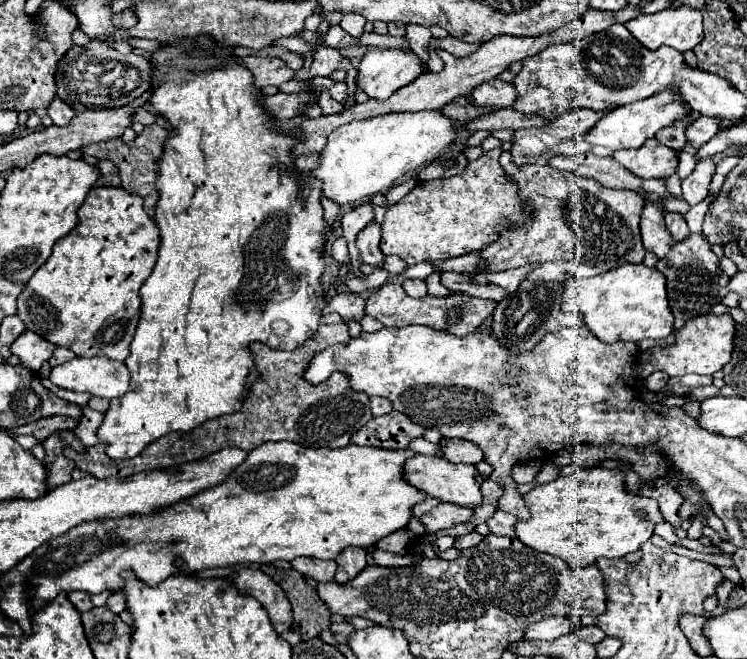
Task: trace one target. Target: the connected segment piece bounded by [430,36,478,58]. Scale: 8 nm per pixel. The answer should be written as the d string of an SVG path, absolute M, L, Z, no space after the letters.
M448 36L448 38L444 38L444 40L438 40L438 38L432 37L430 46L438 46L438 48L442 48L442 50L450 52L450 54L456 56L456 58L466 58L466 56L470 56L472 52L476 52L476 46L478 46L478 44L468 44L468 42L462 42L462 40L458 40L458 38Z

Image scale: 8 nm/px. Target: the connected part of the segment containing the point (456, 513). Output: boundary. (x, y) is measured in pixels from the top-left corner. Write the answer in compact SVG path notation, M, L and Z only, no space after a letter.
M440 502L436 508L432 508L428 514L424 514L420 518L420 522L424 524L424 528L428 532L438 532L444 528L452 528L454 524L460 522L468 522L472 518L472 508L464 508L464 506L454 506L450 502Z

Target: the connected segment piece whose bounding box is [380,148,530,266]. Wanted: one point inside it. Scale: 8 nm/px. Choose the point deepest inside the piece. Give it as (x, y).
(440, 219)

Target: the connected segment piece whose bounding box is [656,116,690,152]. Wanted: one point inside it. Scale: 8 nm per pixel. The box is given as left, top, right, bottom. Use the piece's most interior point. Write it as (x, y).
(673, 136)

